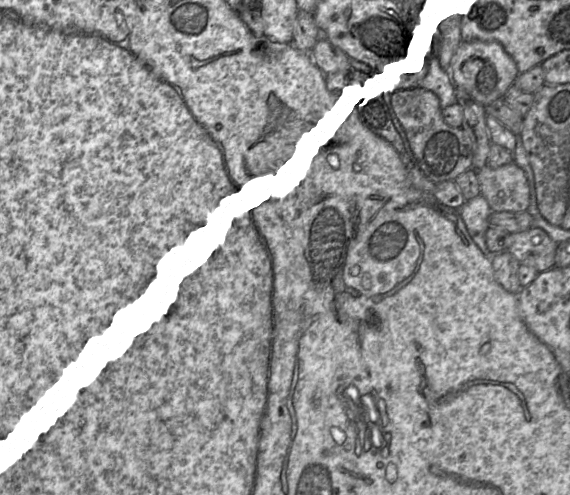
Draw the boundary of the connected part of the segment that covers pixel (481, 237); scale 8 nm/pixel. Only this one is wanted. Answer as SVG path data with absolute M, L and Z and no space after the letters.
M479 194L478 196L466 200L459 208L463 221L466 225L469 235L474 243L480 248L482 253L492 258L495 254L490 252L485 241L485 233L491 226L489 216L493 212L487 200Z

